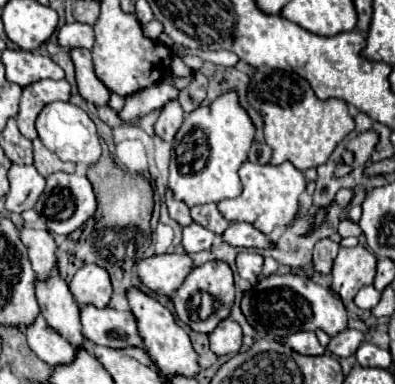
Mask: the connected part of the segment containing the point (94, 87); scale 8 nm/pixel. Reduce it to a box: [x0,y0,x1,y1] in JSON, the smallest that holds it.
[71,49,111,107]

